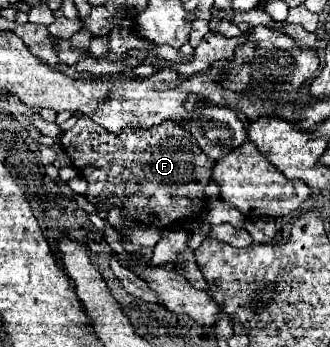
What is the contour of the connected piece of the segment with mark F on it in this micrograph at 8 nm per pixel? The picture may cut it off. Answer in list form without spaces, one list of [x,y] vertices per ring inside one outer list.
[[[80,117],[70,131],[62,133],[60,141],[74,167],[90,183],[84,195],[92,203],[104,203],[108,207],[114,205],[126,207],[122,211],[128,213],[132,221],[138,221],[142,225],[154,223],[160,229],[166,229],[184,219],[198,219],[200,213],[206,209],[206,201],[202,199],[204,199],[204,187],[212,179],[214,161],[200,151],[190,131],[186,131],[180,125],[174,125],[172,121],[164,121],[162,125],[156,125],[152,129],[124,129],[124,133],[120,135],[112,135],[100,125],[96,125],[90,117]]]

